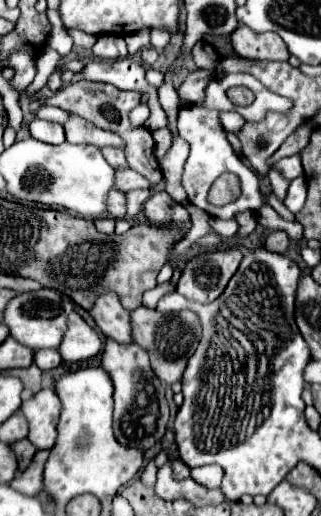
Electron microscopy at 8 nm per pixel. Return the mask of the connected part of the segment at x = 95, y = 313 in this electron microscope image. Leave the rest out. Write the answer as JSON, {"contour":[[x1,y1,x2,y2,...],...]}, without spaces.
{"contour":[[107,292,101,296,101,300,95,302,91,310,93,320,97,322,99,330,119,342,119,344,131,344,133,340,133,330,131,330,131,314,121,306,119,298,113,292]]}

